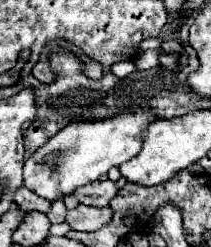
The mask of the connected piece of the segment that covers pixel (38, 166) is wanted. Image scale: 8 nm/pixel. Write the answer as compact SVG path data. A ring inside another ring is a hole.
M141 111L121 113L105 121L71 123L25 161L23 185L51 203L65 195L71 195L75 189L105 175L111 167L119 167L121 163L135 157L143 145L141 135L151 121L153 115L149 111Z

